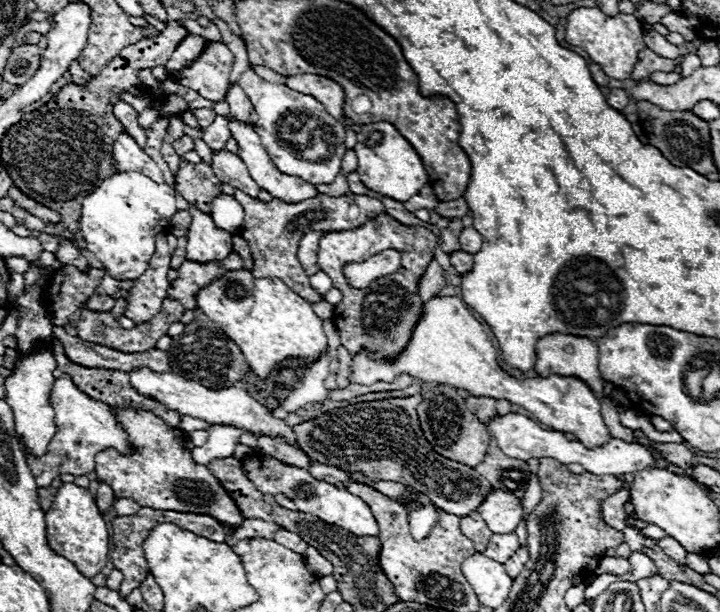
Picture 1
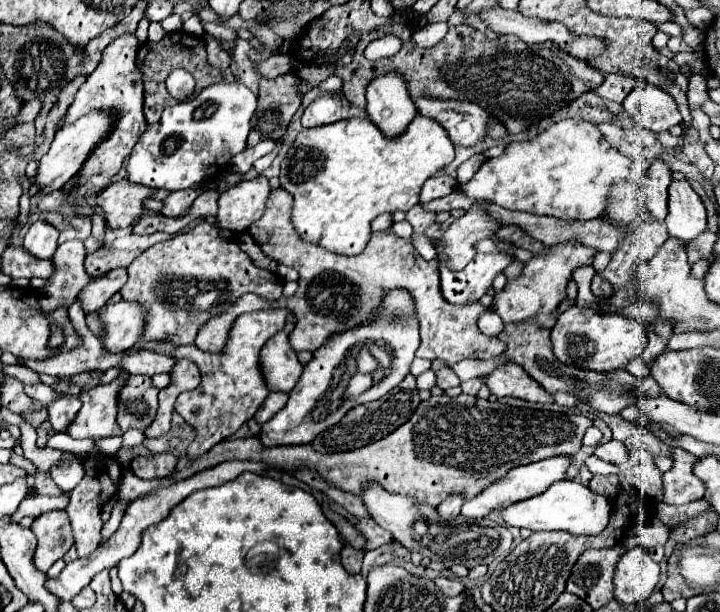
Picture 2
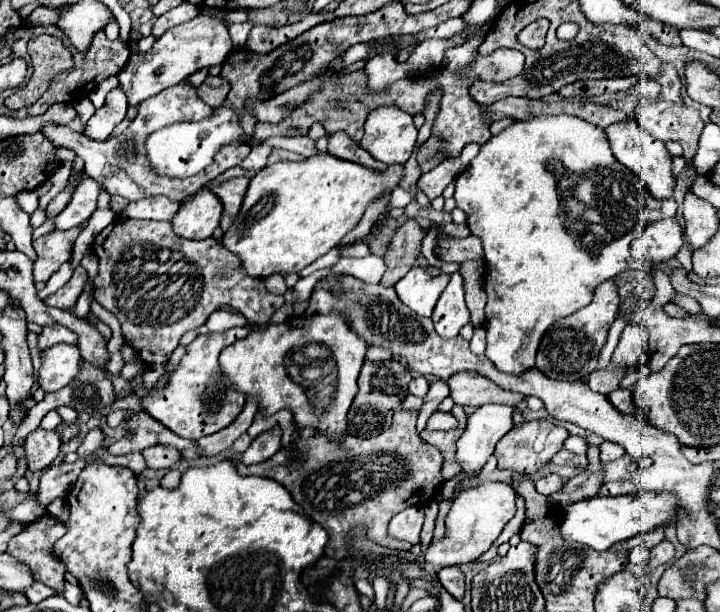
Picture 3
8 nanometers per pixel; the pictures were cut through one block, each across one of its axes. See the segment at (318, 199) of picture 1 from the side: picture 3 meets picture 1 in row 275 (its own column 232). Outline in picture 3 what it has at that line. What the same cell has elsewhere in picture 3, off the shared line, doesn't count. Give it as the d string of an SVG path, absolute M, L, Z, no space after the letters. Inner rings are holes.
M118 220L96 236L92 250L100 260L94 298L100 306L116 314L124 340L132 344L138 358L148 366L166 362L148 358L154 354L170 358L182 334L202 326L222 304L230 304L256 324L268 322L284 304L284 296L268 292L264 280L248 276L240 258L220 242L182 238L174 234L170 222ZM136 222L140 222L140 228L136 228ZM160 254L164 254L162 260Z

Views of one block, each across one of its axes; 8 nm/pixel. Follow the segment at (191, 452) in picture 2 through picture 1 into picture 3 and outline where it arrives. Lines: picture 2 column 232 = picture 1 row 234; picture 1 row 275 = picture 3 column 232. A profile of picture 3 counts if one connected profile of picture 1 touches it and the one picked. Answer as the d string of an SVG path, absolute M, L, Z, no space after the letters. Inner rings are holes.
M236 326L226 332L200 334L192 344L188 344L188 352L180 360L178 368L170 374L164 392L154 394L154 396L148 394L142 398L144 410L182 438L198 440L202 436L214 434L214 432L230 426L238 418L238 414L242 412L246 398L242 394L238 396L236 392L230 392L228 384L220 378L218 354L222 348L230 346L240 336L246 338L248 330Z

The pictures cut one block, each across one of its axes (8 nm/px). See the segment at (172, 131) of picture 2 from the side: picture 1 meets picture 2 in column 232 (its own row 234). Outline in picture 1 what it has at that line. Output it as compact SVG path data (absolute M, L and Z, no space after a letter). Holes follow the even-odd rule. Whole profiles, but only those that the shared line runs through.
M116 172L82 202L80 230L86 248L96 254L108 274L116 280L136 280L148 268L154 254L158 232L168 232L176 202L174 190L168 184L156 184L140 172Z

